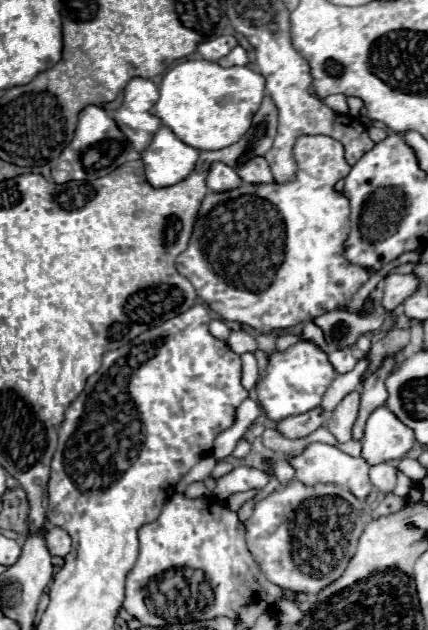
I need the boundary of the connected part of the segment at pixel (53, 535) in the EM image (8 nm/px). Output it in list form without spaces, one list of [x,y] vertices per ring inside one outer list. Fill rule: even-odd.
[[[52,527],[46,531],[44,535],[44,541],[46,541],[46,547],[50,551],[50,555],[68,555],[68,551],[72,549],[72,541],[70,541],[70,535],[60,529],[60,527]]]

